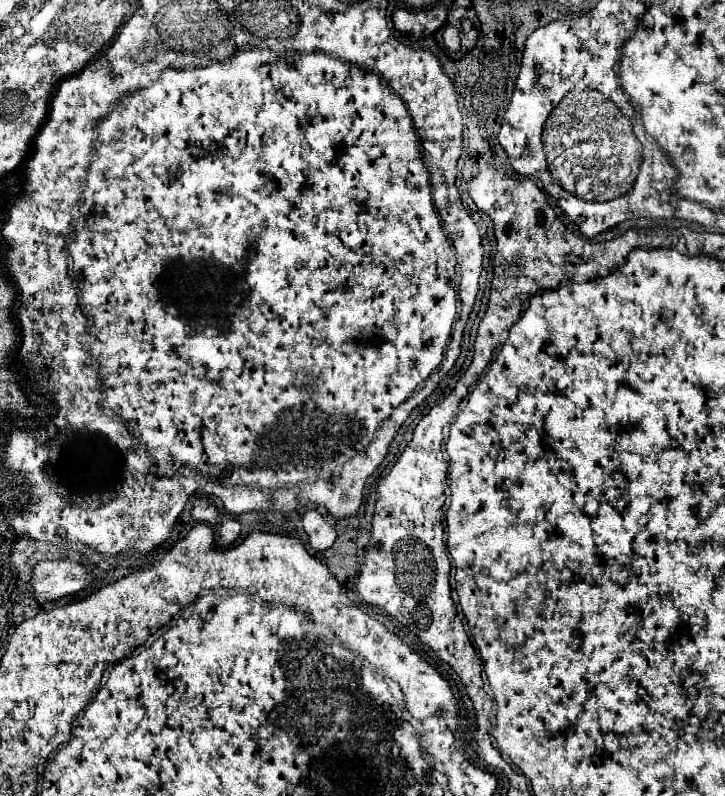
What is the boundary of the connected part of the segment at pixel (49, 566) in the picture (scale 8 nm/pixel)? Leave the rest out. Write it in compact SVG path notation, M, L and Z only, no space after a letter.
M40 561L32 569L30 585L34 591L34 599L40 605L58 601L60 597L74 595L84 589L92 581L92 571L74 561Z

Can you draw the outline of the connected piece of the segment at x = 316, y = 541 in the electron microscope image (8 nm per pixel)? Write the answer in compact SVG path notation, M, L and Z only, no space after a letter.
M306 511L302 515L302 527L304 527L310 547L314 551L324 551L324 549L332 547L332 543L336 539L336 531L324 515L320 515L318 511Z

